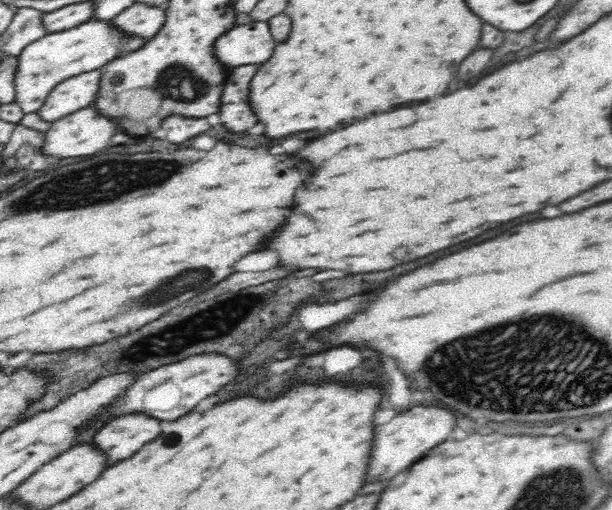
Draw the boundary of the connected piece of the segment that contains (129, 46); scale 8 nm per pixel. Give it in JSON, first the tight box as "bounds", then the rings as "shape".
{"bounds":[16,17,151,113],"shape":[[[97,17],[65,31],[55,31],[28,45],[21,57],[20,73],[16,75],[16,99],[22,111],[38,113],[45,105],[51,90],[68,77],[100,69],[125,54],[140,50],[151,37],[128,33],[114,19]]]}

